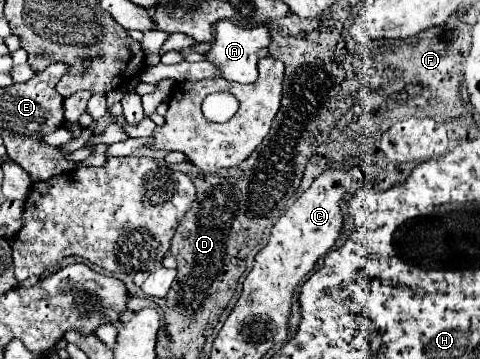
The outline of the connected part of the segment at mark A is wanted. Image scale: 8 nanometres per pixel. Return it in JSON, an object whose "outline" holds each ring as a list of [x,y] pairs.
{"outline":[[[222,20],[216,24],[214,30],[214,44],[212,48],[204,54],[204,58],[218,70],[220,78],[230,80],[230,82],[240,82],[240,84],[252,84],[258,78],[258,50],[266,48],[270,44],[270,34],[264,26],[258,28],[240,28],[228,20]]]}

